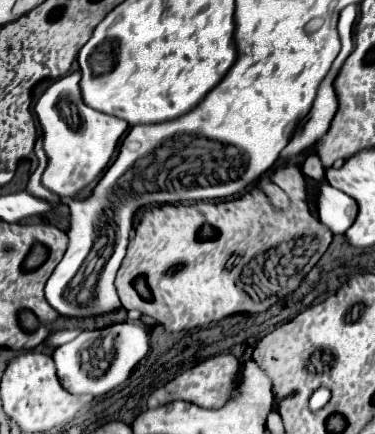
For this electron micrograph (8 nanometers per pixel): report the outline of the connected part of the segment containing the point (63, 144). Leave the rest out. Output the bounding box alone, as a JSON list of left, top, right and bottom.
[35,71,129,199]

